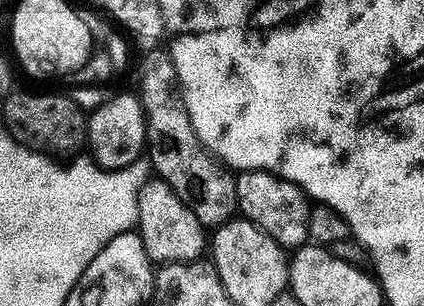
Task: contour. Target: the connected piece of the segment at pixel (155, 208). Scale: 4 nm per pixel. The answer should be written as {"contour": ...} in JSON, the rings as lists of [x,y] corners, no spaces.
{"contour":[[[152,177],[145,185],[141,185],[141,193],[137,197],[137,213],[139,222],[137,230],[145,245],[145,253],[152,264],[193,263],[204,254],[209,243],[209,235],[201,221],[197,221],[197,213],[177,197],[177,193],[165,180]]]}

